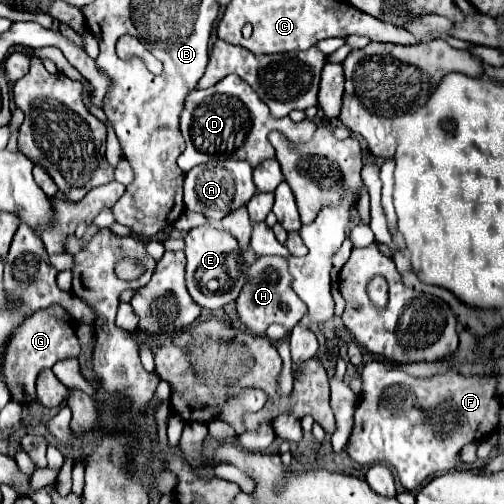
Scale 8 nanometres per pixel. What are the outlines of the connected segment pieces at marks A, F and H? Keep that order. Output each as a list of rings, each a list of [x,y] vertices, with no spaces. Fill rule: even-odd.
[[[215,161],[207,165],[193,167],[185,175],[185,207],[195,213],[203,213],[207,219],[221,221],[231,211],[247,205],[255,195],[257,187],[253,183],[253,169],[243,161]]]
[[[369,359],[361,367],[363,375],[363,393],[355,411],[353,435],[349,437],[347,453],[359,465],[375,465],[383,463],[395,467],[401,485],[407,491],[415,491],[435,473],[445,473],[459,465],[459,451],[465,443],[475,441],[477,429],[483,425],[481,435],[493,433],[497,429],[497,413],[499,413],[499,397],[495,393],[495,379],[463,379],[457,371],[447,371],[443,375],[431,379],[417,379],[397,369],[387,369],[385,363]],[[391,389],[401,389],[403,393],[397,397]]]
[[[257,257],[257,261],[247,269],[247,281],[241,287],[241,293],[237,297],[237,317],[239,321],[251,331],[251,335],[265,335],[265,329],[271,323],[279,323],[285,329],[293,329],[301,317],[307,313],[305,303],[297,297],[297,293],[291,287],[291,273],[287,259],[283,257]]]

